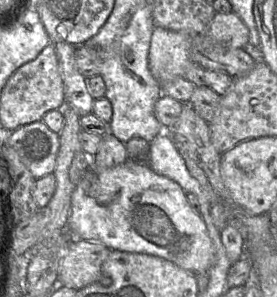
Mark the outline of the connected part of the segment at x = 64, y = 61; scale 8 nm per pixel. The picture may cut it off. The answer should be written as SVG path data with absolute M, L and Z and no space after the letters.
M66 42L54 43L54 46L64 83L65 103L73 107L80 117L92 113L94 99L88 91L87 79L76 67L76 46Z

